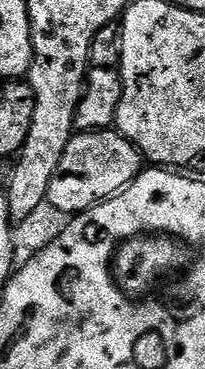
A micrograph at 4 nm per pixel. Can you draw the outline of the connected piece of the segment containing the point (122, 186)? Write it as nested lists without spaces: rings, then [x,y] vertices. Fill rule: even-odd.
[[[117,129],[78,132],[71,138],[68,148],[64,148],[64,156],[60,156],[60,164],[56,168],[56,176],[52,176],[46,201],[65,216],[77,216],[122,193],[143,169],[144,159],[137,146],[133,146]]]

